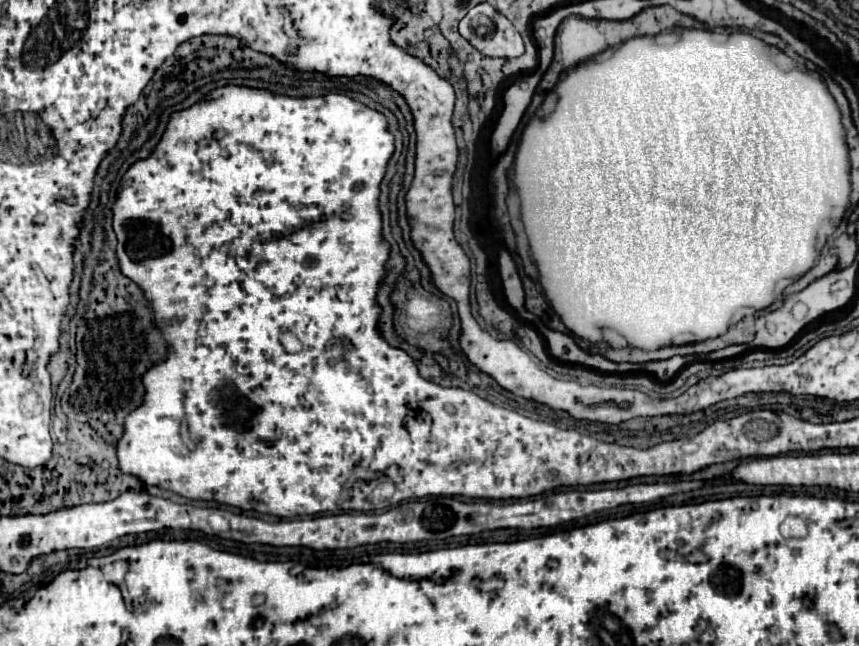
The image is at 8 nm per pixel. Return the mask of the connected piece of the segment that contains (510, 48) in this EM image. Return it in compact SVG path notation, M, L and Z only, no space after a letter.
M487 2L469 10L469 14L459 22L459 32L481 54L491 58L517 58L525 52L517 28Z

